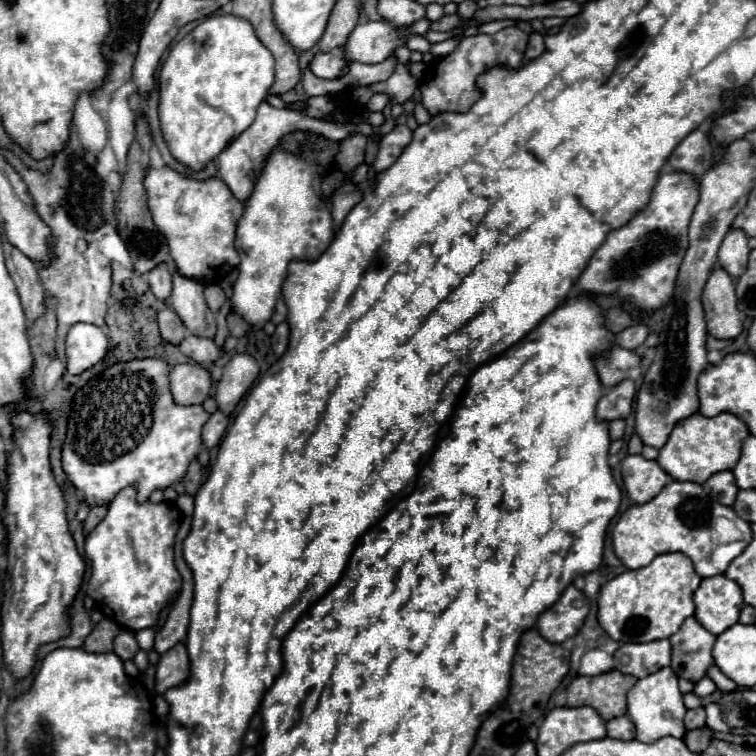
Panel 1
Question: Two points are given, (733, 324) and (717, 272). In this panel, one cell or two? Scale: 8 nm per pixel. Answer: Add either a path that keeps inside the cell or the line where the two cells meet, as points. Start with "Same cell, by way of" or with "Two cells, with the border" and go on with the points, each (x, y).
Same cell, by way of (730, 298)

